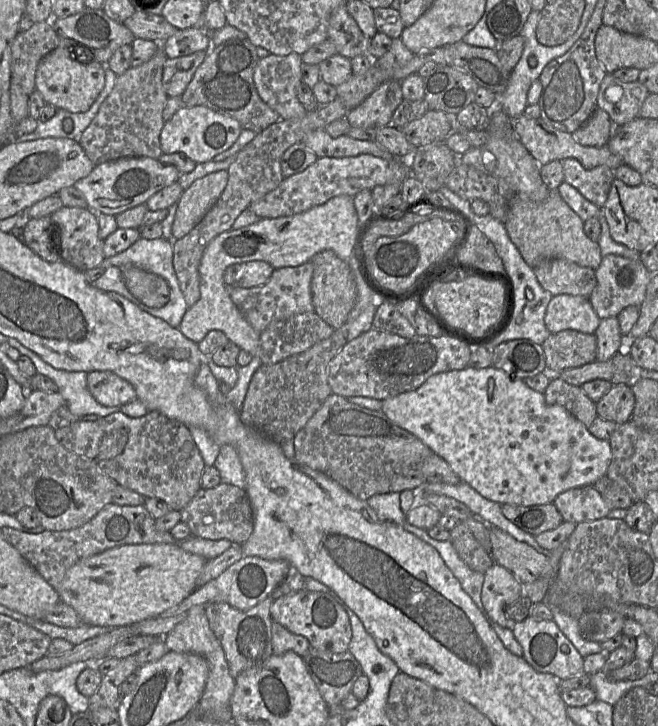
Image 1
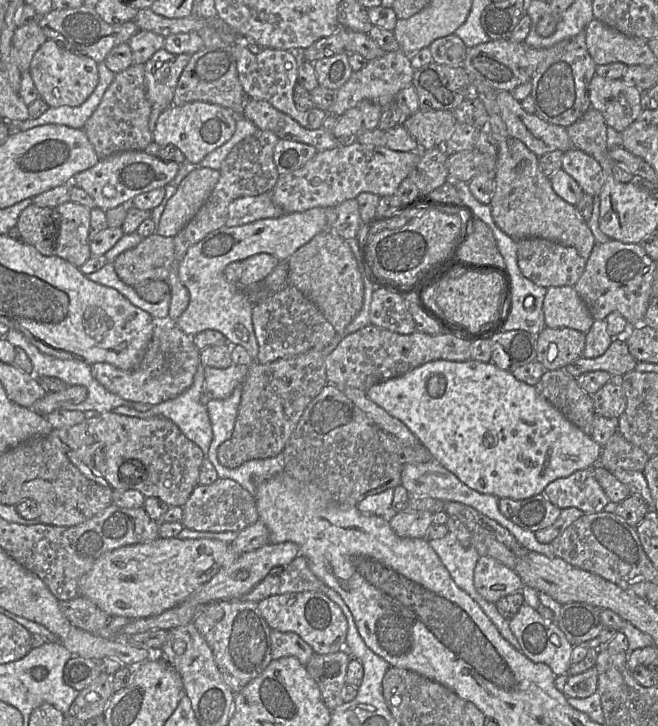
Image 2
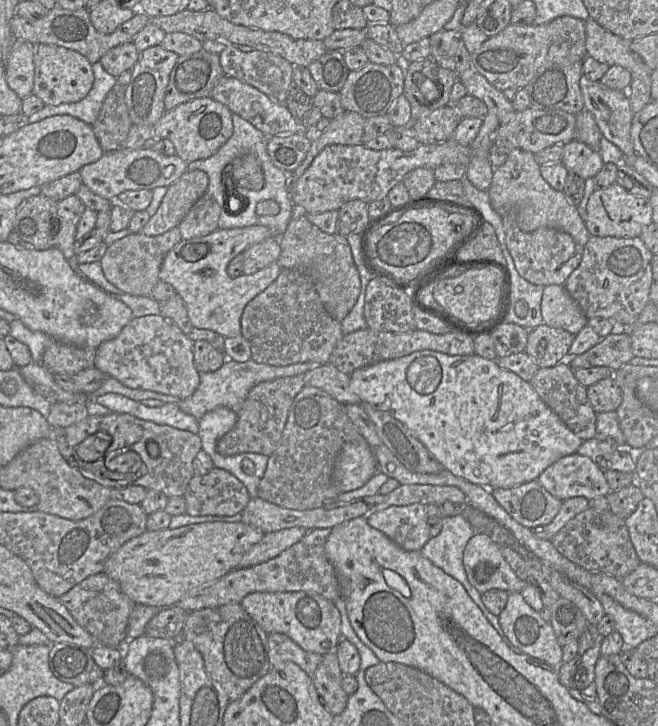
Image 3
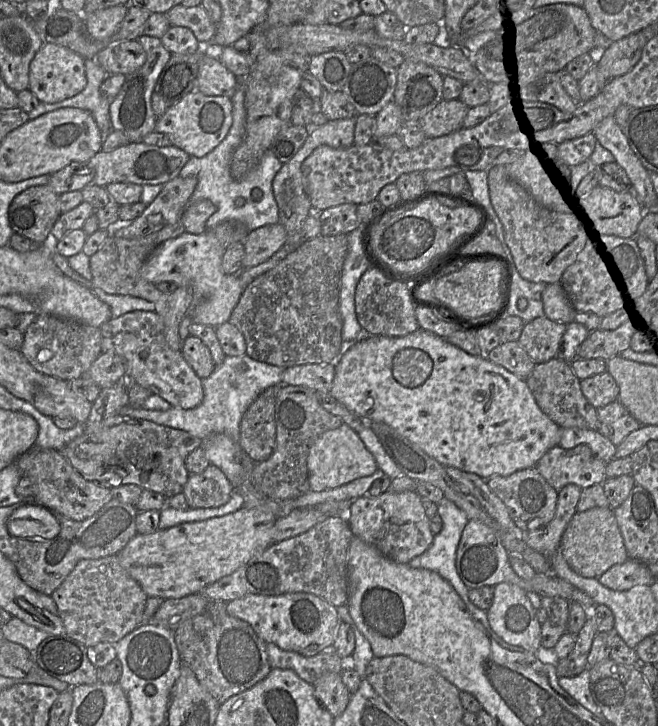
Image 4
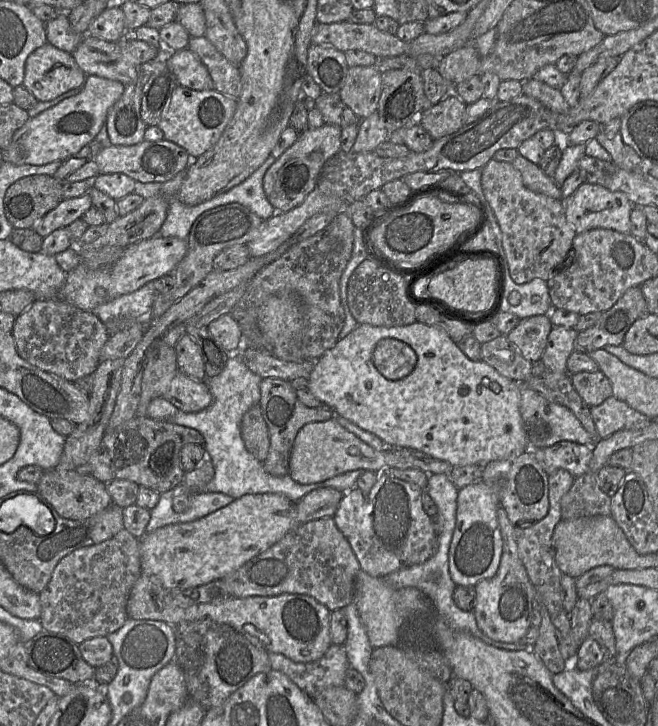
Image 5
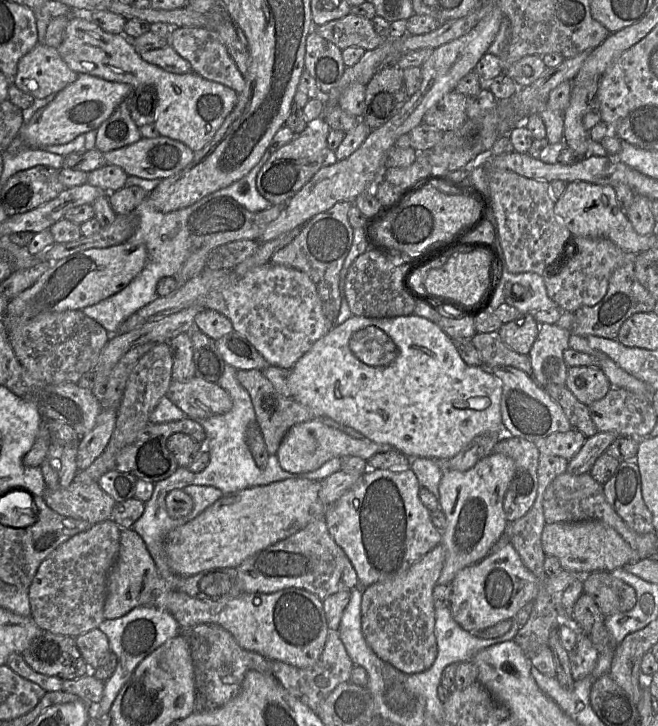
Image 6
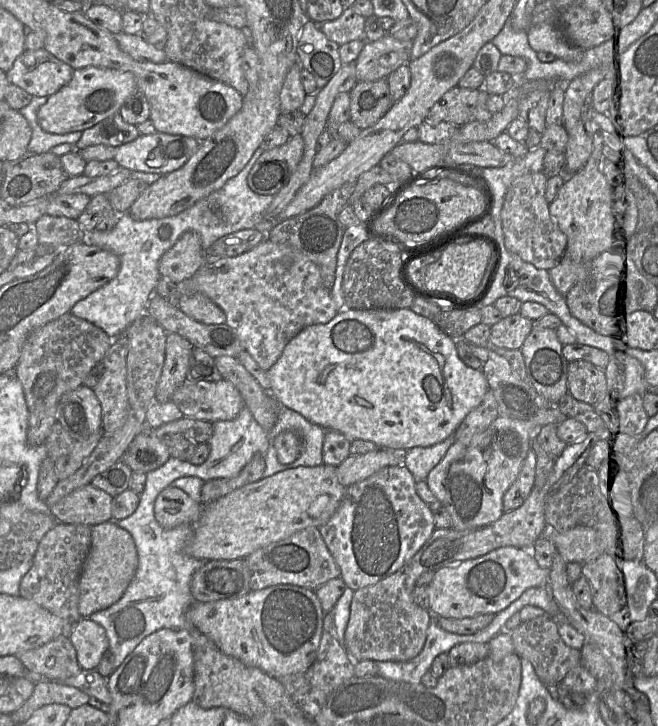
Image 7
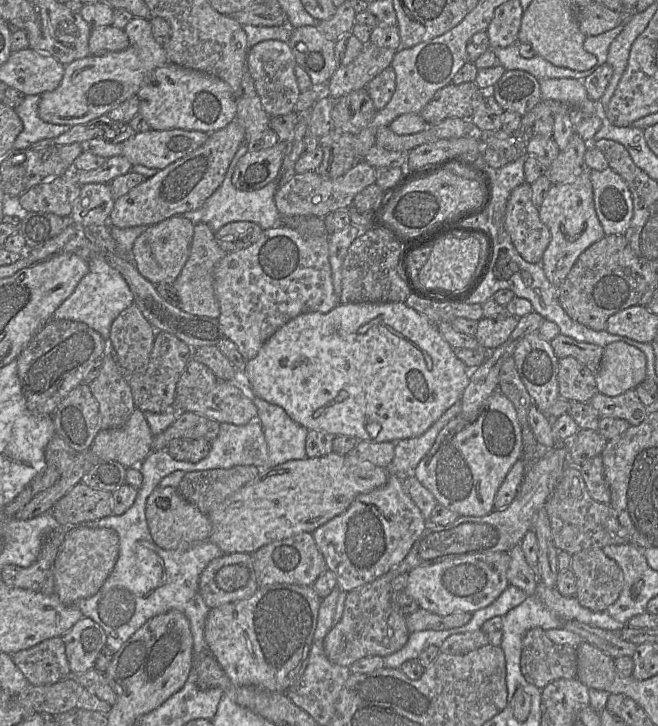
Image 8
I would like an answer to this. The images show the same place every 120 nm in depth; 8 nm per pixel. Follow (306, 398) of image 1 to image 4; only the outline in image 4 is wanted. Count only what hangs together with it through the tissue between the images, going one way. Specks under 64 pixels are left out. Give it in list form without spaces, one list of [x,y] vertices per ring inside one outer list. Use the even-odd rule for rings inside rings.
[[[280,385],[264,390],[240,422],[239,446],[255,462],[267,460],[276,442],[275,401]]]

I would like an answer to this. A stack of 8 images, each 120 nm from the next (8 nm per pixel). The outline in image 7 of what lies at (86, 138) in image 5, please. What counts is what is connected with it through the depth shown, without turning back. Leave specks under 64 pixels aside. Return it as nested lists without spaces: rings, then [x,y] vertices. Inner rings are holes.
[[[94,66],[76,69],[71,81],[39,107],[37,120],[47,133],[82,132],[118,112],[136,89],[136,77],[131,72]]]

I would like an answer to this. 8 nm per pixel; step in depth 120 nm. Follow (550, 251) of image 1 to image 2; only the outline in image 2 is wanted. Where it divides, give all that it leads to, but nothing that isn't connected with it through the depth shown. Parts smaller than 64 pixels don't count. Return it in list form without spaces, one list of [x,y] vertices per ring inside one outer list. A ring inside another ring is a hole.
[[[469,76],[469,78],[471,84],[477,88],[478,98],[489,115],[486,129],[498,145],[495,190],[490,202],[494,222],[515,240],[533,237],[549,239],[574,247],[579,255],[587,260],[596,244],[587,222],[574,205],[563,200],[554,191],[549,178],[540,168],[539,157],[524,143],[509,134],[496,101],[496,90],[474,76]]]

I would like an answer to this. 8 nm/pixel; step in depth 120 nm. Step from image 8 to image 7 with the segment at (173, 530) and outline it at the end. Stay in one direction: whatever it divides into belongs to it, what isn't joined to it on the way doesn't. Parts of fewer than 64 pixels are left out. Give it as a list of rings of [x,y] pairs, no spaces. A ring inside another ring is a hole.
[[[176,487],[162,490],[155,499],[154,516],[158,524],[172,529],[183,524],[195,526],[202,514],[202,504]]]

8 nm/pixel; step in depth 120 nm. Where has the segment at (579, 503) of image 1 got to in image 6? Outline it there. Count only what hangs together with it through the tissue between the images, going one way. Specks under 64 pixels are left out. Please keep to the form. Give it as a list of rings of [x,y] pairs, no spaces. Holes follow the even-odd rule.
[[[578,430],[555,432],[536,443],[539,453],[559,456],[567,461],[572,459],[582,448],[586,437]]]

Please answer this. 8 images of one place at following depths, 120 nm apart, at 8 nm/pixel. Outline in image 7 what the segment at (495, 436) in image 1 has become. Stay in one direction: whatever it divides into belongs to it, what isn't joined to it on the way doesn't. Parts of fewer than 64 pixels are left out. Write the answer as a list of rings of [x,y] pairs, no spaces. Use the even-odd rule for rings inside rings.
[[[410,308],[393,310],[358,310],[344,309],[326,324],[311,325],[299,332],[285,346],[280,358],[267,371],[271,383],[271,394],[282,406],[294,410],[309,422],[324,430],[334,430],[349,440],[365,440],[373,442],[380,449],[407,450],[415,447],[429,447],[450,437],[462,420],[473,409],[478,407],[489,390],[486,376],[481,369],[467,366],[459,357],[456,341],[444,333],[433,321],[418,315]]]

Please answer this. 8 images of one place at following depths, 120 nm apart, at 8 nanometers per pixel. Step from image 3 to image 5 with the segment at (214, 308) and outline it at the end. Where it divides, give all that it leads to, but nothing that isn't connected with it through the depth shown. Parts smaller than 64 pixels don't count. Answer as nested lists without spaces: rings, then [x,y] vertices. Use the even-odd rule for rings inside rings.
[[[156,235],[128,246],[121,258],[107,270],[91,270],[81,261],[66,275],[59,292],[61,299],[81,310],[92,311],[121,295],[132,293],[146,283],[171,274],[187,252],[187,240]]]

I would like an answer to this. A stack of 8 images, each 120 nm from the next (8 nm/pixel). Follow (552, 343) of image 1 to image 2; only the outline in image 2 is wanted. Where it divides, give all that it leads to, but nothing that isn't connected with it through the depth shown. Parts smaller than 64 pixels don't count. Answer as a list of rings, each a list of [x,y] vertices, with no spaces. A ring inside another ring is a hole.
[[[545,327],[536,337],[536,361],[546,370],[564,368],[583,355],[585,336],[572,328]]]

